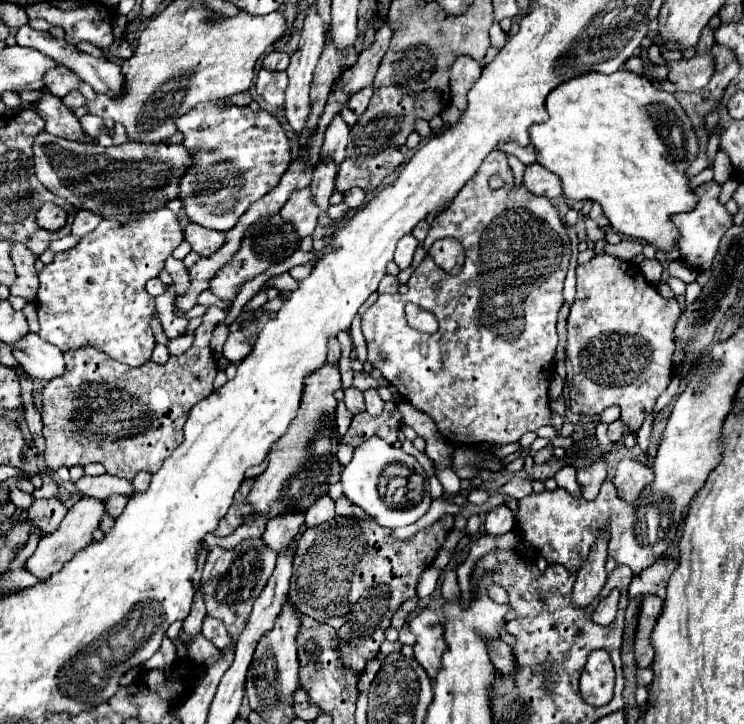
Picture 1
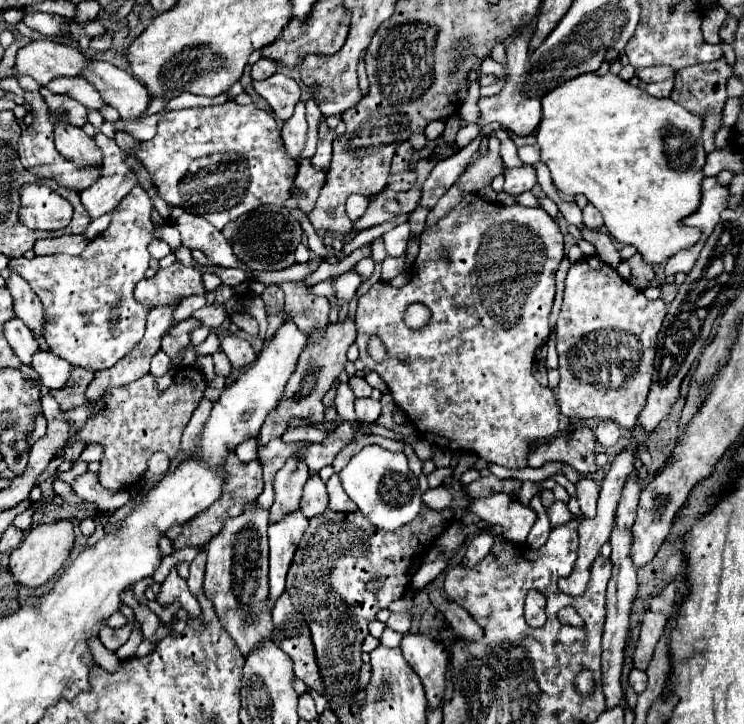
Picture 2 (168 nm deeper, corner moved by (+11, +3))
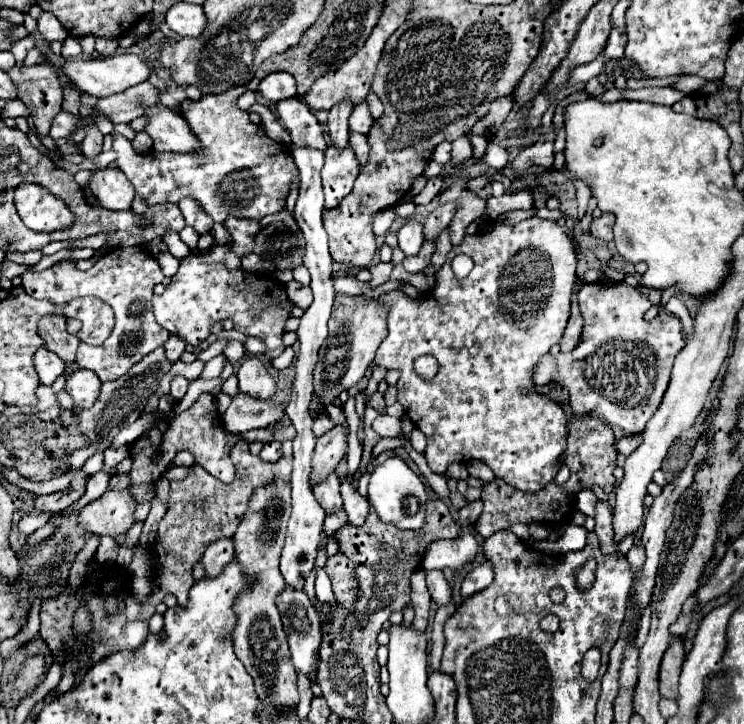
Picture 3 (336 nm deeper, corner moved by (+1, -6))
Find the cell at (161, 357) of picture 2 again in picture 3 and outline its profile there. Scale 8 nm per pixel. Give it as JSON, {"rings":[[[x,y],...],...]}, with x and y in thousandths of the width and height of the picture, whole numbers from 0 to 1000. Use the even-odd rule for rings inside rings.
{"rings":[[[234,519],[234,525],[228,528],[228,544],[237,550],[237,552],[245,552],[245,547],[250,544],[253,539],[253,525],[247,519]]]}

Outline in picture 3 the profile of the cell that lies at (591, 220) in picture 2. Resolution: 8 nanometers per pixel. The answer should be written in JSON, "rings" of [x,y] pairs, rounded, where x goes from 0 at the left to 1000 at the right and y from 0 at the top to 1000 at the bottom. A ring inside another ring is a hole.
{"rings":[[[809,296],[806,301],[796,304],[793,320],[796,320],[796,326],[817,334],[817,331],[823,331],[823,312],[825,312],[825,296]]]}

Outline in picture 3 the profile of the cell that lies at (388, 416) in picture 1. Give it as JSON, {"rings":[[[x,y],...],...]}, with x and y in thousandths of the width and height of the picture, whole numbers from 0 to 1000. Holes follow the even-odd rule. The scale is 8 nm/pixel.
{"rings":[[[360,610],[360,613],[355,613],[355,619],[349,624],[349,633],[358,635],[358,638],[371,638],[376,633],[376,610]]]}

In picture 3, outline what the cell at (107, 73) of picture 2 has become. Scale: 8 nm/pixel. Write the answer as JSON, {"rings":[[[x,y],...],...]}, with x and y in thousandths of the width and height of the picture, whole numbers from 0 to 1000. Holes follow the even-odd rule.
{"rings":[[[207,144],[194,149],[191,163],[196,166],[194,182],[207,193],[210,210],[255,210],[266,204],[263,188],[239,155],[218,144]]]}

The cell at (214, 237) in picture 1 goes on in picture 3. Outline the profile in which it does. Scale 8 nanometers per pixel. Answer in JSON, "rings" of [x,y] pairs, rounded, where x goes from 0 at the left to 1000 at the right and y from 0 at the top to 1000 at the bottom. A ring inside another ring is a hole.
{"rings":[[[250,273],[250,276],[245,276],[239,285],[242,285],[245,296],[247,296],[250,309],[258,312],[269,326],[272,326],[272,323],[280,323],[280,320],[285,318],[285,309],[288,309],[288,307],[277,298],[277,293],[269,287],[269,282],[266,282],[263,276]]]}

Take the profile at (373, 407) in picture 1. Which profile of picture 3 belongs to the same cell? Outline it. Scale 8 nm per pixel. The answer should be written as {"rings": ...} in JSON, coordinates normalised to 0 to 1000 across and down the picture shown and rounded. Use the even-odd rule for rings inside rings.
{"rings":[[[508,572],[508,577],[500,583],[500,594],[513,605],[532,605],[540,597],[538,577],[527,577],[522,572]]]}

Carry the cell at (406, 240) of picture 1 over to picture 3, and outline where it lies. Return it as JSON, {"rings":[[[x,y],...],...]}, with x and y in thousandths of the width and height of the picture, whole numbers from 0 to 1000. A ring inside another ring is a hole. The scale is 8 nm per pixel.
{"rings":[[[548,304],[538,318],[535,318],[535,343],[546,351],[546,354],[556,354],[562,351],[565,340],[570,337],[567,329],[567,309],[559,304]]]}

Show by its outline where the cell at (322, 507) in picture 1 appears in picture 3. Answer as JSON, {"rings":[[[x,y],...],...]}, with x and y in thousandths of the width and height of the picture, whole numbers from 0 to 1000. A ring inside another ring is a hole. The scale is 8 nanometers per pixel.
{"rings":[[[446,652],[435,666],[425,669],[419,674],[427,696],[435,702],[438,710],[449,710],[460,704],[460,688],[457,688],[457,660],[452,652]]]}

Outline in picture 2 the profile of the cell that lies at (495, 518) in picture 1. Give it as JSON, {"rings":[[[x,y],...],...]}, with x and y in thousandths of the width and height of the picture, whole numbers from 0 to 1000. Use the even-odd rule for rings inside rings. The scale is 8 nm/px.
{"rings":[[[653,728],[648,733],[648,739],[642,739],[642,742],[637,742],[632,747],[632,753],[626,758],[626,767],[621,772],[621,780],[624,783],[640,783],[659,764],[659,756],[661,756],[664,744],[667,744],[667,739],[661,739],[659,736],[659,728]]]}

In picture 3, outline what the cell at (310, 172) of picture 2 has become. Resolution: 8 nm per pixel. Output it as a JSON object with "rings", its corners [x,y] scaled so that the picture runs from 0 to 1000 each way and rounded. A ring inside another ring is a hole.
{"rings":[[[449,202],[438,207],[433,232],[433,257],[438,268],[438,287],[452,287],[454,279],[470,268],[473,254],[481,243],[481,221],[473,204],[454,210]]]}

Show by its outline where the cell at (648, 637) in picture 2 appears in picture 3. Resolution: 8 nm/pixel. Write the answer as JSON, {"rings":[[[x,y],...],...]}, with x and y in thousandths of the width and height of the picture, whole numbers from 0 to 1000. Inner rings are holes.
{"rings":[[[903,878],[901,895],[892,901],[890,917],[887,917],[887,959],[895,964],[909,967],[911,964],[911,934],[914,923],[919,917],[919,887],[914,878]]]}

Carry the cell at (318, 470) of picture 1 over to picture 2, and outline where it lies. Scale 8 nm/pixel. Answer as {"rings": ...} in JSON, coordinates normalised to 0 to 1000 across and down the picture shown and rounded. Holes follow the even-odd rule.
{"rings":[[[465,441],[462,446],[444,446],[438,452],[438,457],[422,457],[414,465],[414,477],[409,479],[409,485],[403,488],[398,512],[392,515],[371,565],[366,570],[360,570],[352,593],[349,593],[349,604],[347,609],[355,615],[371,604],[376,604],[384,590],[387,590],[387,579],[392,576],[411,576],[422,584],[435,581],[435,559],[433,559],[433,548],[438,546],[438,540],[446,535],[446,529],[454,523],[457,512],[462,512],[465,507],[465,485],[468,479],[478,471],[478,446],[476,441]]]}

